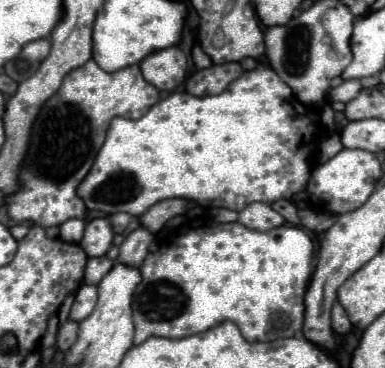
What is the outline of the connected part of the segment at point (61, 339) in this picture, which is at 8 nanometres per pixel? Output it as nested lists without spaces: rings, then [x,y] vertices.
[[[67,320],[59,332],[57,332],[57,348],[61,352],[67,352],[75,340],[77,340],[77,334],[79,334],[79,322],[73,322],[73,320]]]

